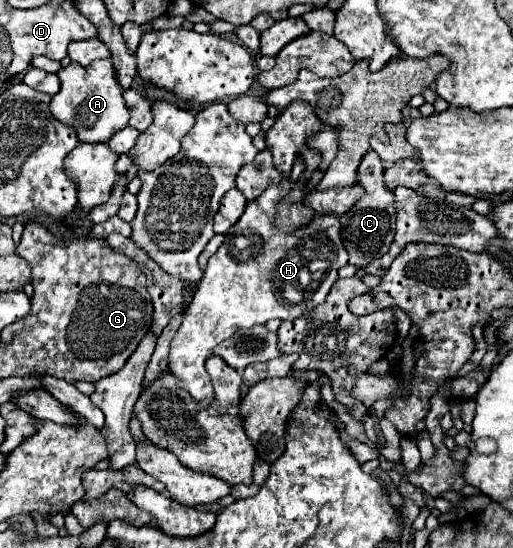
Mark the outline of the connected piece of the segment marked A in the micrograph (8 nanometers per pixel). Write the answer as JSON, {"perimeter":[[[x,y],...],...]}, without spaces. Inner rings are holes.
{"perimeter":[[[97,59],[89,67],[79,63],[71,63],[59,69],[61,89],[51,99],[51,113],[65,125],[77,129],[79,141],[85,143],[99,143],[109,141],[113,131],[125,127],[129,123],[129,107],[123,99],[123,87],[119,85],[117,71],[111,59]]]}

